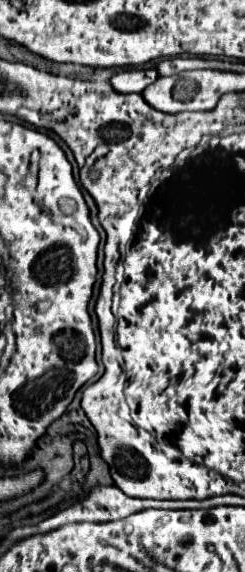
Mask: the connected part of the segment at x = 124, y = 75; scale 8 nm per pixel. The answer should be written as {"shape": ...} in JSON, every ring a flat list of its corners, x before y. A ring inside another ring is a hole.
{"shape":[[153,68,147,70,123,70,111,78,111,86,119,94,141,94,153,82]]}

